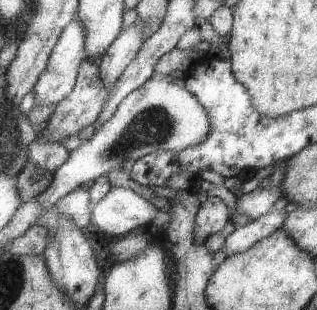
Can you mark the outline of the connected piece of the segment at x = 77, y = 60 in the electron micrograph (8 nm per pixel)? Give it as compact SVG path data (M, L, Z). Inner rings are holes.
M78 18L72 20L68 27L63 29L61 38L50 56L48 67L33 89L36 105L56 105L58 107L59 103L62 103L75 90L82 62L89 57L85 48L86 42L87 31Z

